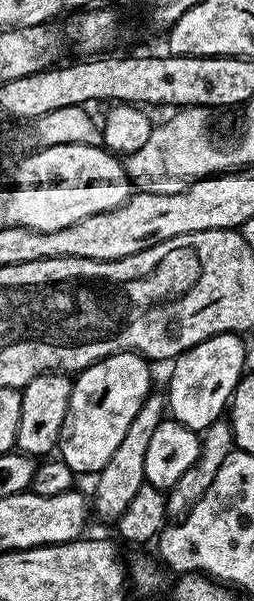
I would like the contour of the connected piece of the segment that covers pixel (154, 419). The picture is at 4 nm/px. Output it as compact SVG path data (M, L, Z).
M151 393L143 401L139 413L135 413L135 421L131 421L131 429L119 441L119 449L111 453L111 461L103 470L96 472L97 488L91 494L91 507L101 519L106 519L109 525L116 524L123 512L131 505L131 501L142 494L141 487L146 486L145 466L147 465L147 445L151 445L151 433L161 424L167 415L167 399L164 394Z

